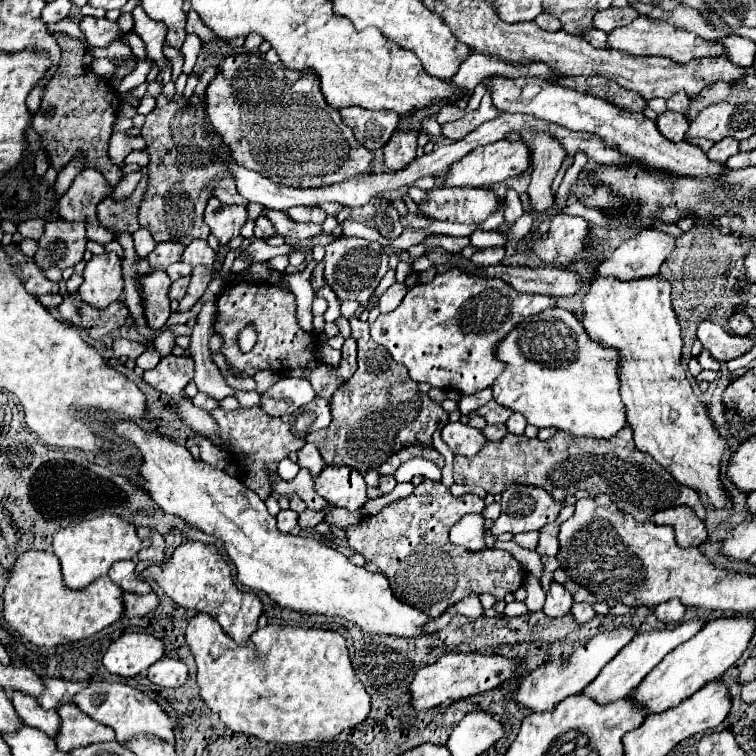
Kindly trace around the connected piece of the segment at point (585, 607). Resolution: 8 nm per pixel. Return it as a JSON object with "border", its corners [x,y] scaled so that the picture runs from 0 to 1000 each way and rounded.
{"border":[[[761,796],[755,812],[761,815],[761,820],[763,820],[766,825],[776,825],[776,823],[787,815],[787,807],[782,804],[782,799],[763,799],[763,796]]]}

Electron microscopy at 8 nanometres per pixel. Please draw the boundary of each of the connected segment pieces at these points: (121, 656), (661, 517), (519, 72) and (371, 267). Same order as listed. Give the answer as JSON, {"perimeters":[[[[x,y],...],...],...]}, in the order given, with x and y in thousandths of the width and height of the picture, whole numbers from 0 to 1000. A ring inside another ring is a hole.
{"perimeters":[[[[163,839],[152,847],[139,868],[136,881],[155,894],[171,897],[194,886],[202,876],[216,870],[216,849],[200,839]]],[[[893,669],[874,675],[864,683],[866,693],[885,693],[893,698],[893,712],[901,725],[927,722],[935,714],[933,693],[909,669]]],[[[623,69],[623,74],[607,87],[604,98],[599,101],[599,111],[618,116],[620,122],[626,122],[626,116],[639,108],[639,103],[647,101],[668,101],[668,103],[729,103],[734,101],[721,85],[713,82],[702,82],[697,87],[679,87],[671,85],[660,77],[649,77],[642,71],[631,71]]],[[[448,312],[430,325],[430,370],[443,384],[448,397],[464,394],[483,405],[501,370],[515,357],[512,344],[515,339],[501,320],[485,320],[483,315],[467,312]]]]}

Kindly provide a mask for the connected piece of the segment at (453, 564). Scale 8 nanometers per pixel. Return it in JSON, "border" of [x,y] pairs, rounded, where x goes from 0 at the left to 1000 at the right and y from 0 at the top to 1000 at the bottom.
{"border":[[[562,632],[554,643],[549,643],[546,653],[541,653],[538,659],[512,667],[499,683],[488,683],[485,688],[480,685],[475,693],[459,698],[459,717],[470,730],[480,733],[485,743],[493,743],[504,751],[504,757],[512,762],[517,772],[517,780],[522,783],[522,788],[528,788],[528,794],[538,799],[549,799],[552,804],[565,810],[570,817],[578,817],[594,802],[604,799],[620,786],[652,786],[657,794],[665,794],[671,786],[681,783],[694,770],[697,754],[687,741],[681,741],[676,730],[668,730],[668,728],[623,730],[594,717],[597,696],[604,688],[610,688],[615,680],[636,677],[639,672],[642,672],[639,659],[626,656],[626,653],[615,653],[604,659],[583,638],[573,638]]]}

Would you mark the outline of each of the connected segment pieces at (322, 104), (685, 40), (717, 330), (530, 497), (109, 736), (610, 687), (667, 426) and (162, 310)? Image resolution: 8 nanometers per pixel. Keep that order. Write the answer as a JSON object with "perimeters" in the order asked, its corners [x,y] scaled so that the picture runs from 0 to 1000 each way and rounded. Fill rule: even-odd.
{"perimeters":[[[[343,69],[300,74],[290,87],[292,95],[274,116],[274,153],[306,196],[306,206],[327,225],[337,225],[369,243],[390,249],[419,249],[454,241],[467,230],[491,225],[493,204],[483,198],[459,169],[443,143],[438,143],[422,119],[422,103],[414,95],[382,93],[374,82],[356,85]]],[[[845,21],[832,34],[813,37],[806,45],[806,61],[813,66],[837,71],[837,74],[880,74],[893,82],[911,82],[917,77],[933,77],[933,74],[954,74],[959,69],[959,63],[951,53],[933,53],[933,50],[922,48],[919,42],[890,34],[888,29],[861,26],[856,21]]],[[[927,423],[925,434],[922,434],[922,447],[940,466],[940,471],[946,471],[954,479],[975,474],[999,458],[996,444],[978,447],[978,444],[962,442],[962,437],[956,431],[951,431],[940,423]]],[[[673,640],[663,656],[665,677],[649,698],[652,709],[665,704],[687,706],[697,701],[713,701],[731,690],[739,683],[739,675],[747,669],[747,664],[737,664],[726,651],[710,643]]],[[[89,931],[78,937],[78,947],[83,952],[83,968],[78,968],[75,989],[83,995],[94,995],[99,989],[112,989],[128,981],[147,981],[152,979],[152,968],[139,958],[126,955],[120,947]]],[[[909,820],[903,825],[898,825],[896,831],[890,833],[864,833],[864,836],[856,836],[856,839],[845,839],[840,841],[816,868],[813,873],[808,873],[798,886],[795,892],[771,913],[774,921],[784,923],[790,931],[806,931],[806,929],[813,929],[813,926],[821,926],[827,921],[832,921],[843,905],[888,862],[893,860],[898,852],[909,849],[911,844],[917,844],[925,833],[927,833],[930,823],[927,820]]],[[[787,362],[771,397],[771,418],[776,442],[803,460],[816,460],[821,468],[821,526],[829,537],[829,558],[837,566],[840,590],[848,598],[861,601],[898,640],[933,653],[946,675],[964,672],[964,653],[954,638],[954,608],[962,595],[962,582],[948,571],[935,537],[922,529],[901,484],[901,431],[888,402],[888,378],[882,370],[861,365],[821,373],[816,368],[795,368]]],[[[210,357],[210,360],[192,362],[184,376],[187,376],[187,386],[192,392],[194,429],[200,429],[200,434],[205,434],[205,437],[213,437],[221,429],[221,421],[226,415],[224,397],[221,397],[226,370],[216,357]]]]}

